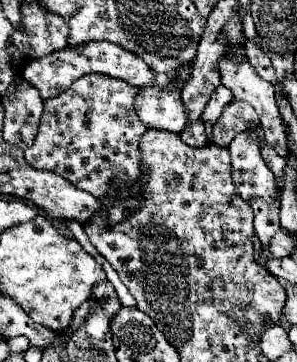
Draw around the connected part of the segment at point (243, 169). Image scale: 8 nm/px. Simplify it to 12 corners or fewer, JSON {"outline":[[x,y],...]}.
{"outline":[[256,133],[230,143],[232,181],[266,245],[278,231],[280,193]]}

